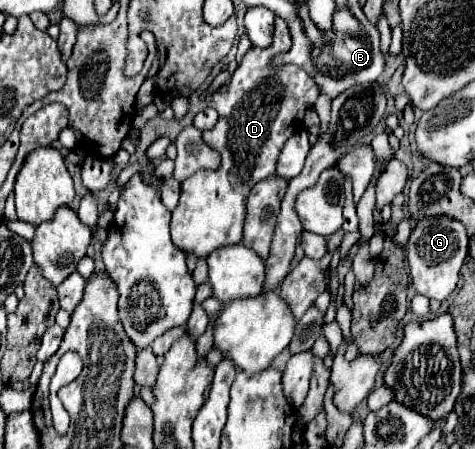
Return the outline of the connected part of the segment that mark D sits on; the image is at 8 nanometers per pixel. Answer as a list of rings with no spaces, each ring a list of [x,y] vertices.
[[[277,16],[273,42],[267,48],[251,46],[233,72],[227,92],[217,90],[207,100],[207,106],[217,110],[219,120],[211,130],[203,130],[201,134],[203,142],[221,154],[221,166],[215,170],[197,170],[181,184],[181,198],[171,218],[171,238],[183,252],[205,258],[215,248],[243,240],[251,188],[275,174],[285,140],[303,128],[303,114],[315,104],[321,90],[303,68],[293,64],[275,68],[271,64],[273,56],[289,48],[289,28],[285,20]]]

